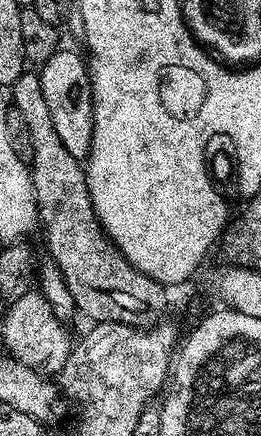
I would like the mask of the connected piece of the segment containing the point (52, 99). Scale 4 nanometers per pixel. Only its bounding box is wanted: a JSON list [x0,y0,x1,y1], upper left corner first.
[37,47,93,159]

